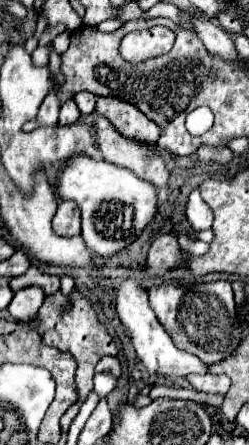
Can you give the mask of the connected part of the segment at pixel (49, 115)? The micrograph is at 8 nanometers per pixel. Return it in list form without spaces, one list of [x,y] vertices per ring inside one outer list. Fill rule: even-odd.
[[[53,86],[53,90],[47,94],[47,98],[43,100],[41,108],[39,108],[39,114],[33,122],[27,122],[27,126],[23,126],[25,132],[29,130],[35,130],[35,128],[41,128],[41,126],[57,126],[57,118],[59,118],[59,108],[61,108],[61,102],[57,98],[57,86]]]

